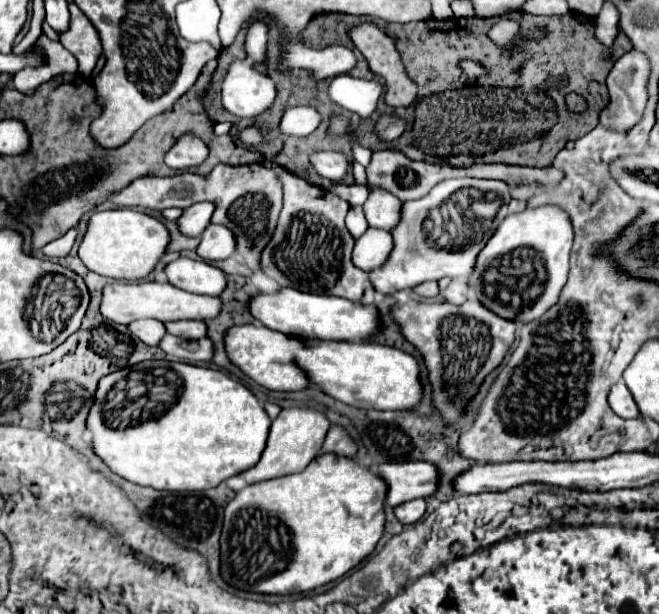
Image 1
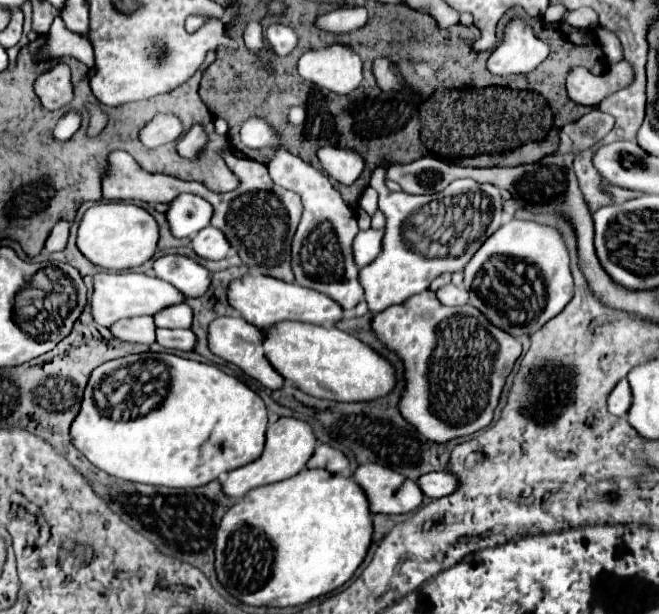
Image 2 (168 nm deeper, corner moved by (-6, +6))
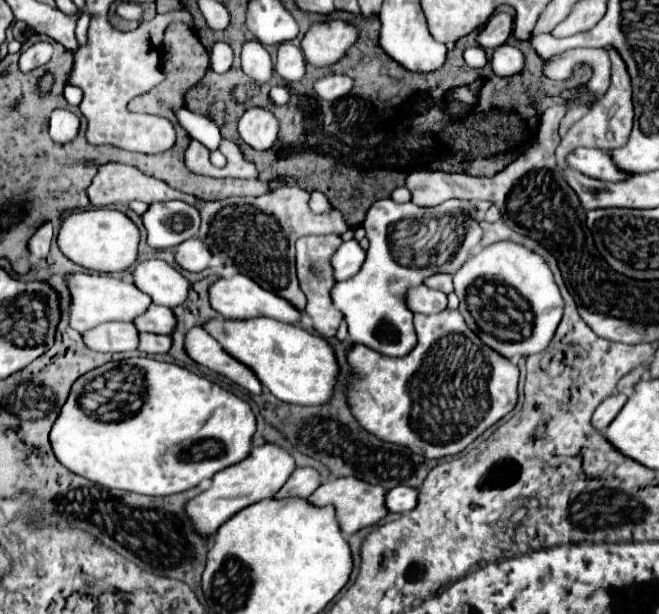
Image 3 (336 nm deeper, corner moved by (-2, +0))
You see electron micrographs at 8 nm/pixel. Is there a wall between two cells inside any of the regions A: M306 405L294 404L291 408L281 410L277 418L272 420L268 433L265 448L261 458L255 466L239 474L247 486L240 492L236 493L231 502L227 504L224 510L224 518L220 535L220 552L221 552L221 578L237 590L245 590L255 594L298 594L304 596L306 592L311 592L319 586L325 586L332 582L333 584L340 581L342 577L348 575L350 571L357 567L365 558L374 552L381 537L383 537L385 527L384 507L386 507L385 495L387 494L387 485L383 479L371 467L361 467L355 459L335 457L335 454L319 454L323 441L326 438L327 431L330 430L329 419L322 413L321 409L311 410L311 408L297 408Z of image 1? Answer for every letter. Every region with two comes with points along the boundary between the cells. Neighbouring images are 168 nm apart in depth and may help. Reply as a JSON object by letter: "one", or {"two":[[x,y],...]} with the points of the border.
{"A":{"two":[[318,453],[302,470],[248,485]]}}

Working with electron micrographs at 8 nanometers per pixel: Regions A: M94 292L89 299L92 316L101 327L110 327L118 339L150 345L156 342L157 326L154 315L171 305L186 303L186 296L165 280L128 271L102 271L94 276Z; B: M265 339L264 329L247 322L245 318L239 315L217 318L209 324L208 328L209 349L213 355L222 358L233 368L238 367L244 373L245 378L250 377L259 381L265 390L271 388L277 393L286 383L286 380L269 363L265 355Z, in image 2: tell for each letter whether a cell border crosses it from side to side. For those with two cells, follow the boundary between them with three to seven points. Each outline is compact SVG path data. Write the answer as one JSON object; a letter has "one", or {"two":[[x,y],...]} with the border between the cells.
{"A":{"two":[[153,316],[143,314],[124,317],[118,319],[110,327]]},"B":"one"}

